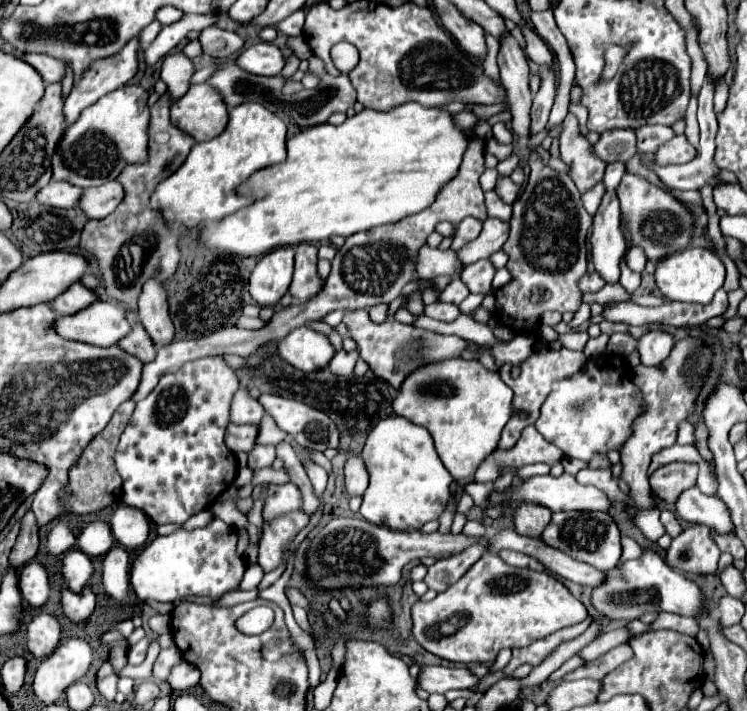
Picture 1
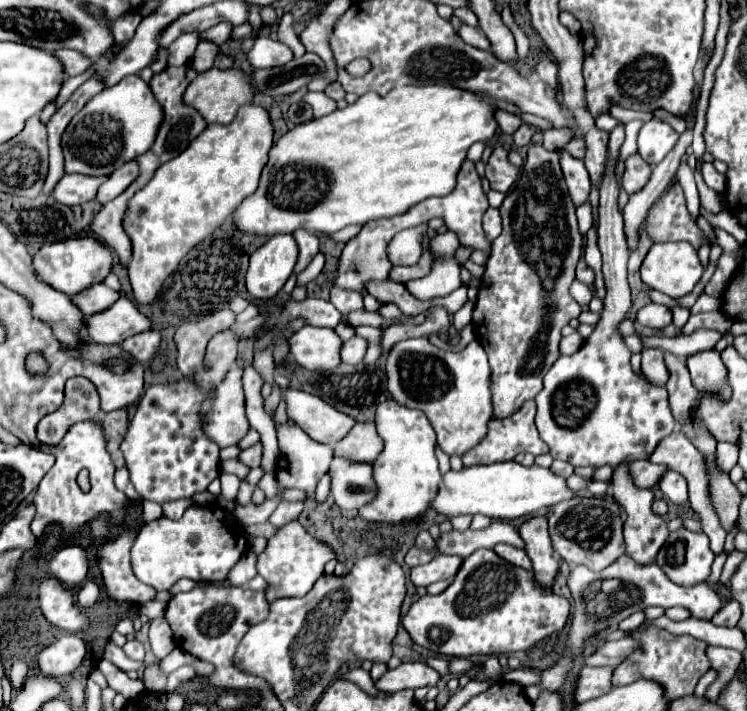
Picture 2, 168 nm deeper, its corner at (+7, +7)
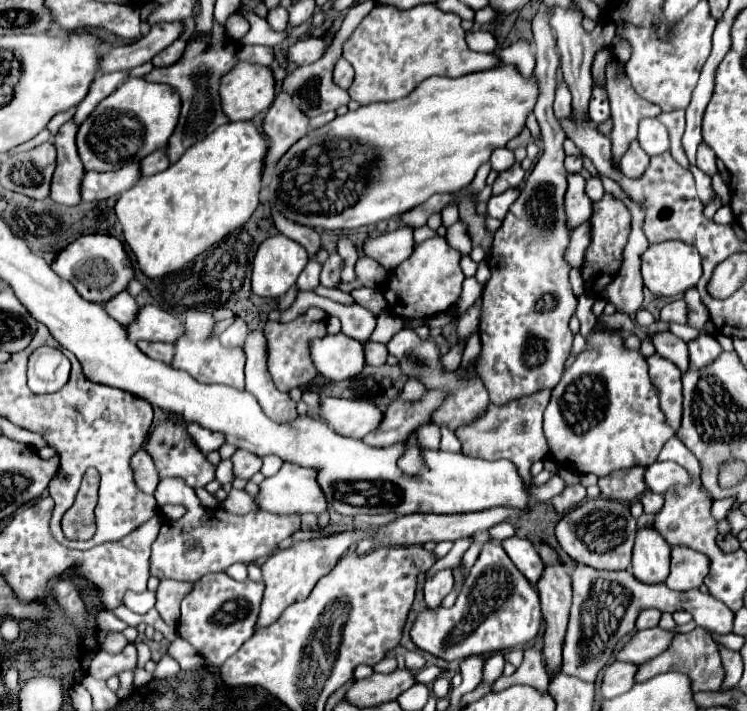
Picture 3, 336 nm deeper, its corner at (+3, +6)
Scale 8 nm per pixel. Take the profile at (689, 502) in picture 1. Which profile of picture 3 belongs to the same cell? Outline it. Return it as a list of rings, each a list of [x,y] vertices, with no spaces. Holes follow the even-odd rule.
[[[653,463],[645,469],[645,485],[653,493],[663,493],[671,485],[689,483],[689,473],[677,463]]]

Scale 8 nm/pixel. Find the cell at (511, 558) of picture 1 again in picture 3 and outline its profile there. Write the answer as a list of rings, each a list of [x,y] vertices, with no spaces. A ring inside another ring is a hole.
[[[511,537],[503,541],[503,549],[515,563],[515,567],[527,577],[527,581],[535,587],[541,573],[543,573],[543,559],[539,557],[537,547],[529,539]]]

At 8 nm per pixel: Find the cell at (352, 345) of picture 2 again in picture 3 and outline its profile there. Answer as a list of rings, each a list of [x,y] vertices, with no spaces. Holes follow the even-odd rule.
[[[365,343],[365,359],[367,359],[367,365],[373,365],[373,367],[379,367],[379,365],[385,365],[387,361],[387,347],[383,343]]]

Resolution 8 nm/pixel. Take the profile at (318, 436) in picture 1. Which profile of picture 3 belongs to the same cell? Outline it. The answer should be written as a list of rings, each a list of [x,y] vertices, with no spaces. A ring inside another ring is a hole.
[[[329,397],[321,401],[321,419],[327,421],[339,435],[363,439],[379,427],[383,411],[371,401]]]

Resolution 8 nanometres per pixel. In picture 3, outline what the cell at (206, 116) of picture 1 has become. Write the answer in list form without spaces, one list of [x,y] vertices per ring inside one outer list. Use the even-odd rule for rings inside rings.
[[[239,61],[239,65],[235,69],[231,69],[231,73],[227,73],[221,79],[219,93],[221,93],[223,111],[229,117],[229,121],[251,121],[255,115],[259,115],[261,111],[269,109],[273,99],[275,99],[275,77],[273,77],[273,71],[269,67],[263,67],[263,65]]]

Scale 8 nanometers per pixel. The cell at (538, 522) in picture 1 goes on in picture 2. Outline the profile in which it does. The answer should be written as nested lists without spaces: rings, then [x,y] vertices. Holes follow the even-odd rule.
[[[533,516],[533,518],[525,520],[519,526],[519,536],[523,538],[525,552],[529,554],[531,562],[533,562],[535,580],[549,588],[553,584],[555,574],[559,572],[559,562],[553,556],[555,550],[551,546],[549,534],[547,534],[547,518]]]

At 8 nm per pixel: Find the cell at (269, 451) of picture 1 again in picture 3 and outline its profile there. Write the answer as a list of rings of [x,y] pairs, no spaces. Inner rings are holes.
[[[235,451],[231,463],[233,463],[233,475],[245,481],[249,481],[261,469],[261,459],[247,451]]]

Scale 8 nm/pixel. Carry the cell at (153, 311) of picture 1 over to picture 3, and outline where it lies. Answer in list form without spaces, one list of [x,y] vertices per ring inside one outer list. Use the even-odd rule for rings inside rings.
[[[233,121],[221,125],[211,135],[197,141],[169,169],[151,177],[143,177],[143,181],[125,191],[115,205],[115,213],[123,227],[125,241],[133,249],[141,271],[147,277],[161,277],[165,273],[181,269],[193,257],[201,255],[205,249],[221,241],[233,229],[241,227],[259,205],[265,153],[267,143],[259,135],[257,127],[249,121]]]

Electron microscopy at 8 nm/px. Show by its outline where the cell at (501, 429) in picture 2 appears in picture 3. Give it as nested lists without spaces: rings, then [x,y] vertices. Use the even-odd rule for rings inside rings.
[[[541,389],[539,393],[531,393],[527,397],[519,397],[509,401],[507,405],[489,403],[483,415],[477,417],[471,425],[461,425],[455,429],[457,439],[461,441],[461,453],[467,457],[479,457],[487,461],[509,459],[517,469],[523,481],[531,481],[531,465],[539,459],[547,457],[547,441],[543,435],[543,411],[547,401],[551,399],[551,389]]]

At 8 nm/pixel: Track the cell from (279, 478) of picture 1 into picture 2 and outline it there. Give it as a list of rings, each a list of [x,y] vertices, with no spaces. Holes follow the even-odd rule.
[[[223,460],[221,462],[221,472],[231,472],[231,474],[235,474],[243,480],[247,476],[249,468],[243,466],[243,462],[239,462],[239,460]]]

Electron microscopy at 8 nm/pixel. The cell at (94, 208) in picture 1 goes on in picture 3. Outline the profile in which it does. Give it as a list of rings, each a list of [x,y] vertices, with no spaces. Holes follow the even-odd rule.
[[[159,149],[159,151],[147,155],[147,157],[141,161],[141,173],[143,173],[143,177],[147,177],[147,175],[153,175],[153,173],[159,173],[159,171],[167,169],[169,165],[171,165],[171,163],[169,163],[169,159],[167,159],[167,155],[165,155],[165,149]]]

